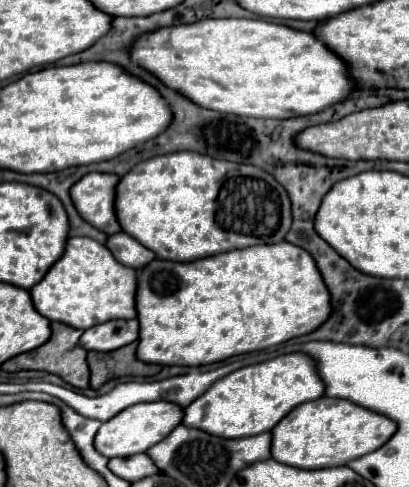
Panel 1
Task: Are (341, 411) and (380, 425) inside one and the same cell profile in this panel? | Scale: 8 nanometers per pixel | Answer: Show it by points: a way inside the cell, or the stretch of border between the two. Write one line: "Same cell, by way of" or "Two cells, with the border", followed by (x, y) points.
Same cell, by way of (355, 409), (384, 422)

